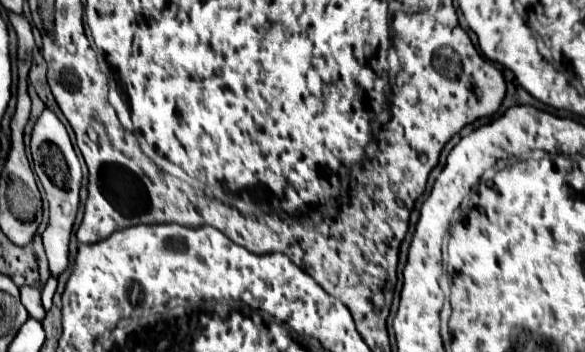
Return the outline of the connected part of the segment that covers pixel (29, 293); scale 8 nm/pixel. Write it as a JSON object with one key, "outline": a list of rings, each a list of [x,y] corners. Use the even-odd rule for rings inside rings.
{"outline":[[[23,285],[21,287],[21,303],[25,305],[25,309],[29,311],[29,315],[33,319],[41,321],[45,317],[45,311],[43,311],[43,305],[41,305],[41,291],[37,287]]]}

